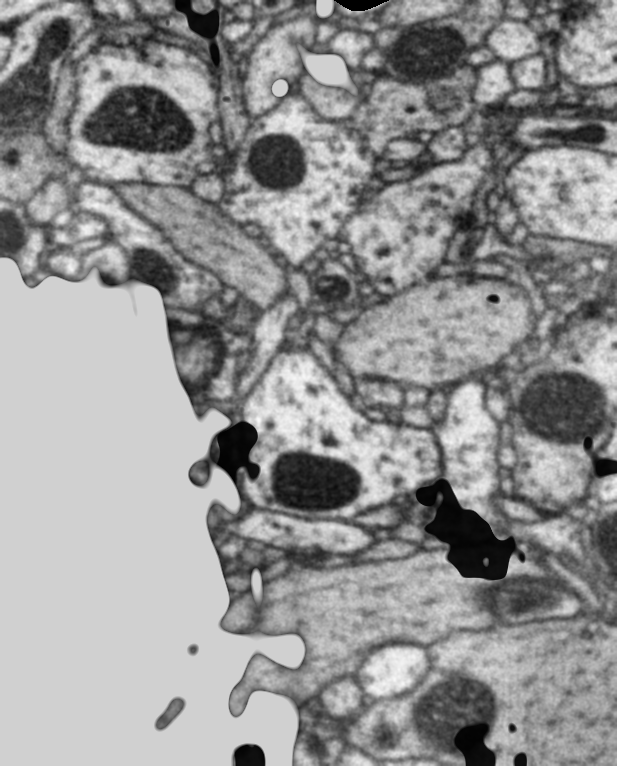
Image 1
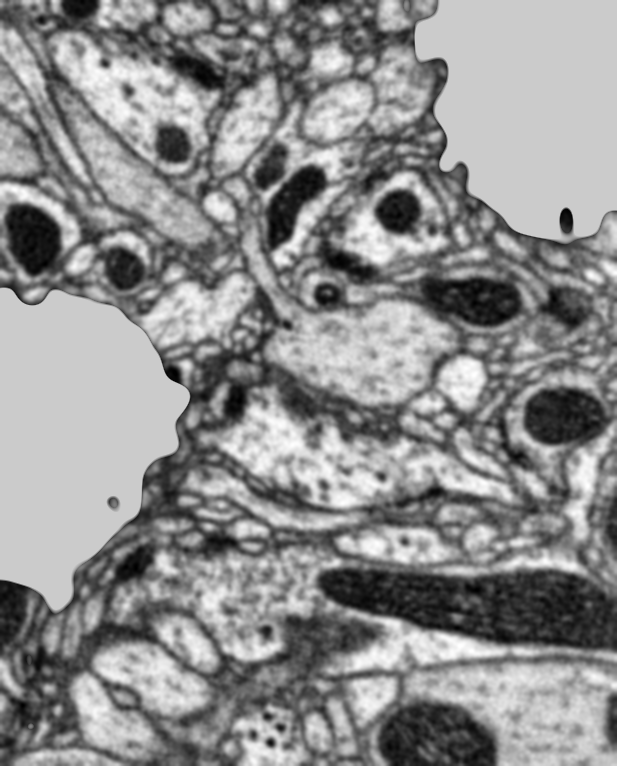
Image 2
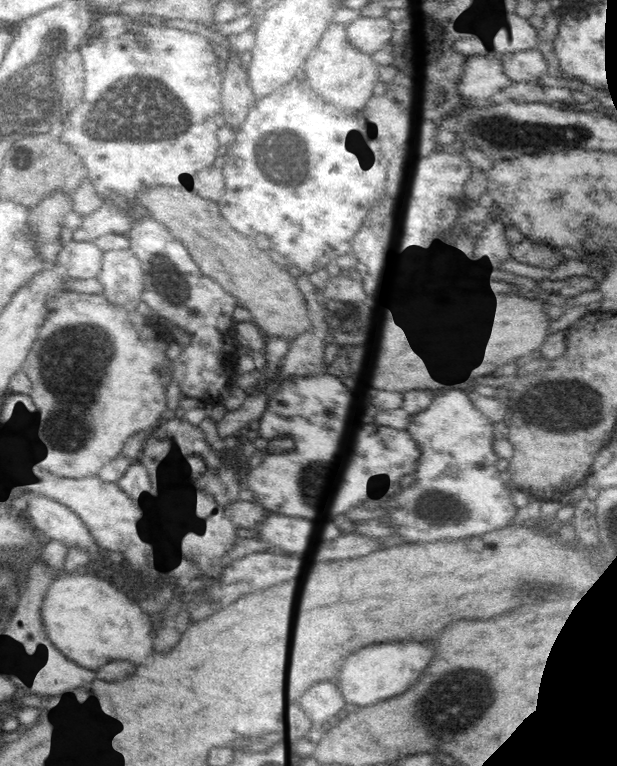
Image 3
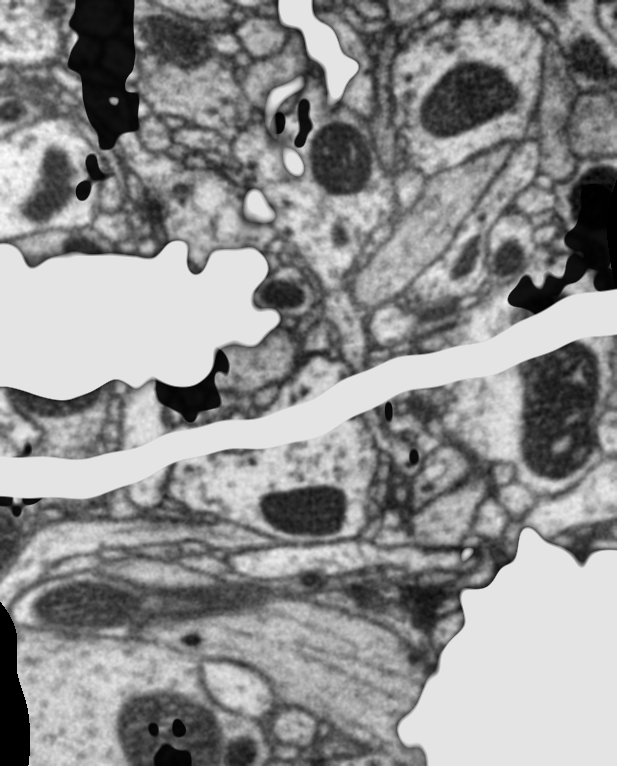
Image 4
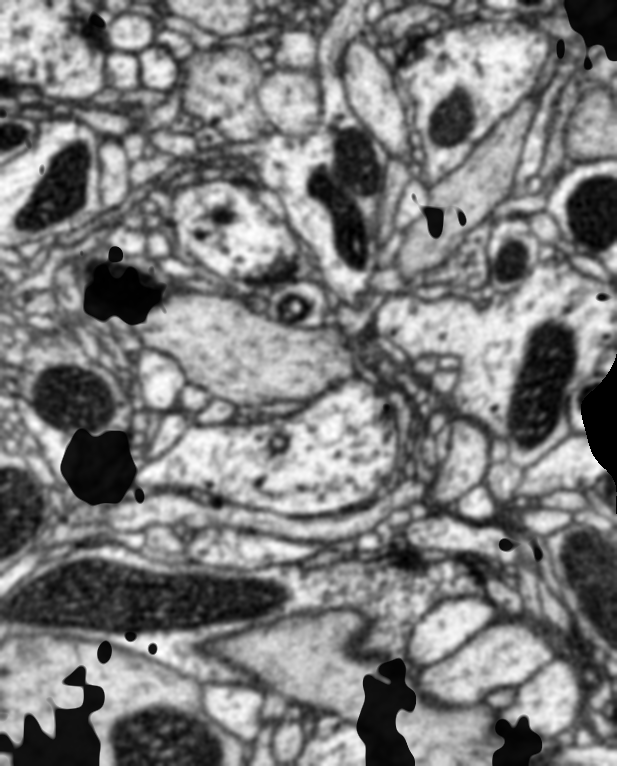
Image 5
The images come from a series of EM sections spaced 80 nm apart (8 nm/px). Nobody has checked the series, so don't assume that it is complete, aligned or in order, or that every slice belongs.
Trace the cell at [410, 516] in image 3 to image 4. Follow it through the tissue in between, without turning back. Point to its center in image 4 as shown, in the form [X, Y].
[146, 425]

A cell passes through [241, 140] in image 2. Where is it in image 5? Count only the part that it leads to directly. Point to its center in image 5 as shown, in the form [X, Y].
[370, 87]

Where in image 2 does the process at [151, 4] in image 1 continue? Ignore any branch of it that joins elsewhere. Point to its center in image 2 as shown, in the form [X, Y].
[179, 20]

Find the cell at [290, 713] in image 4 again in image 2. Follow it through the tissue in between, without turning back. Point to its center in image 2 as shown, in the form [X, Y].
[316, 732]

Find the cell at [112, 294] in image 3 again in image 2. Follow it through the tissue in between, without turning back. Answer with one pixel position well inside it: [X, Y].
[124, 264]

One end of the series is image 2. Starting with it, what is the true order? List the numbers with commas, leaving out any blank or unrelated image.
2, 5, 4, 1, 3

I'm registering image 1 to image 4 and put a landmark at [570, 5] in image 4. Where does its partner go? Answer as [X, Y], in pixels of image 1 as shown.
[43, 38]

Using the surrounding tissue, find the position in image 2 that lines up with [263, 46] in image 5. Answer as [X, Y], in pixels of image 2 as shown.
[372, 45]

